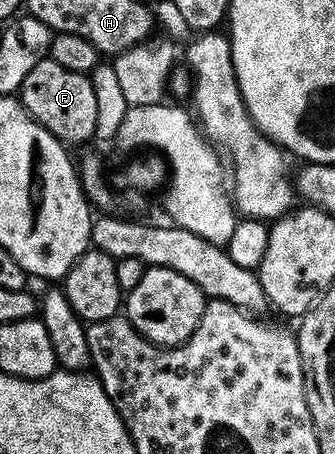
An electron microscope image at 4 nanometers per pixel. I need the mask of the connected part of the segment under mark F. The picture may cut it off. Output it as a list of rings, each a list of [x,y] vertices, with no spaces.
[[[45,57],[33,65],[33,69],[29,69],[29,77],[25,77],[21,88],[21,102],[24,109],[60,143],[72,145],[95,139],[97,98],[91,80],[86,75],[73,73],[73,69],[65,69],[57,65],[57,61]]]

